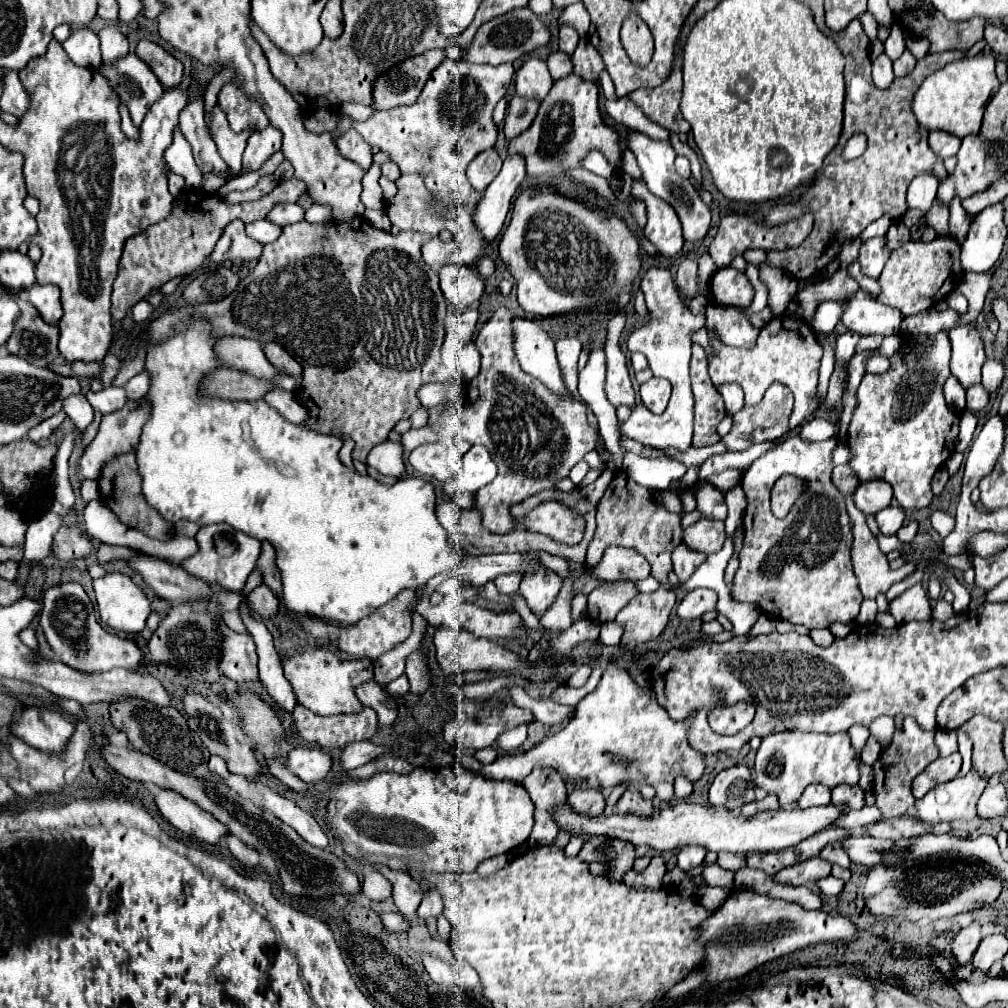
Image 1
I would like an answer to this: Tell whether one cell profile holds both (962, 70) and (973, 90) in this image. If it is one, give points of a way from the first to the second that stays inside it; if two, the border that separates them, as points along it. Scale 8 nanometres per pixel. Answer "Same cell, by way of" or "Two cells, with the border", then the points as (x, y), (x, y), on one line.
Same cell, by way of (969, 80)

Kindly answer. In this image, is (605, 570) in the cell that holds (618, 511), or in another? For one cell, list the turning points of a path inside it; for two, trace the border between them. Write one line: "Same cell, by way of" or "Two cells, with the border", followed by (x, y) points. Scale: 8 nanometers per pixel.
Two cells, with the border (586, 564), (591, 566), (598, 564), (603, 558), (605, 549), (613, 545), (620, 545), (634, 549), (644, 556), (651, 566), (651, 575)

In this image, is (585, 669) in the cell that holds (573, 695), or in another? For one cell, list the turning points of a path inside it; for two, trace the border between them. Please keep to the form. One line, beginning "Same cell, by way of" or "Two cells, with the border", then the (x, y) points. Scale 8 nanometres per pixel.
Two cells, with the border (567, 682), (570, 686), (582, 687), (588, 681), (588, 678), (590, 678), (590, 676), (592, 675), (592, 670)

